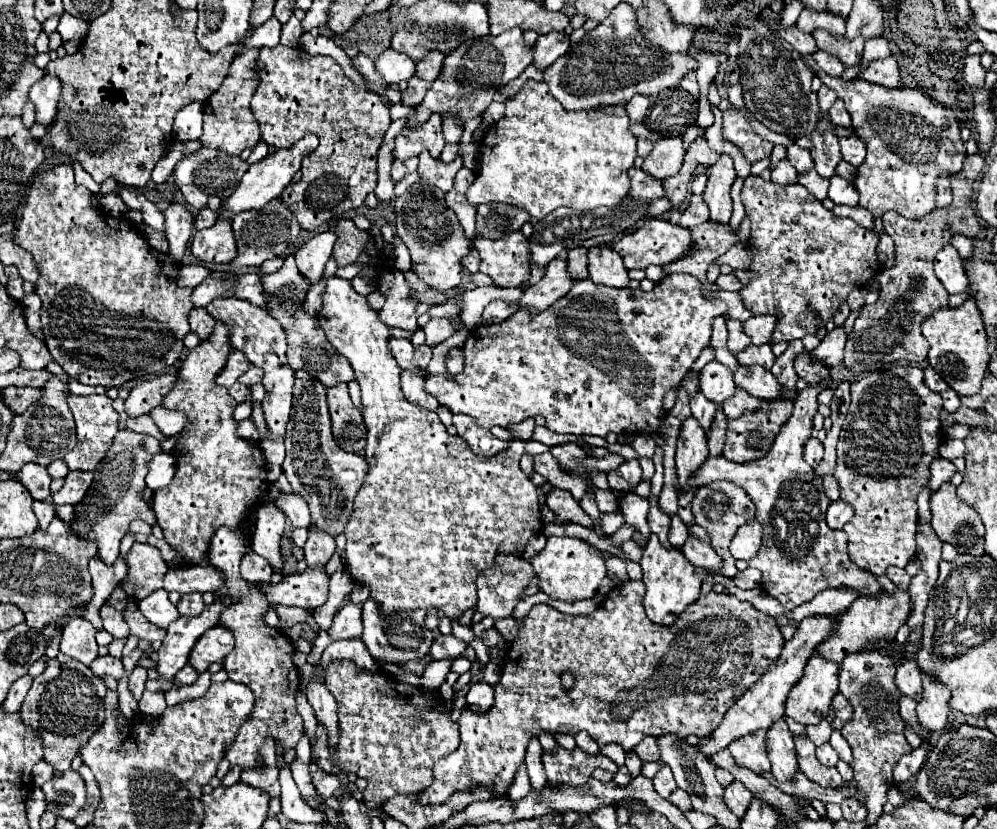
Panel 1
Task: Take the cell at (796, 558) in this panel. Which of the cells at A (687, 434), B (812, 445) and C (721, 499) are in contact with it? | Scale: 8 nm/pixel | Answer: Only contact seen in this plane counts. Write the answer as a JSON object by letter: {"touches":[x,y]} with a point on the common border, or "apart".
{"A":{"touches":[697,471]},"B":{"touches":[803,456]},"C":{"touches":[740,488]}}

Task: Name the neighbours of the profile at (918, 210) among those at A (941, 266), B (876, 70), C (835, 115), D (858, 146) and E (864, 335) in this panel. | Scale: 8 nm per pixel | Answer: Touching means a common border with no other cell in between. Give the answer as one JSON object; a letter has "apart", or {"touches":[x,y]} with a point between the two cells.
{"A":"apart","B":{"touches":[880,85]},"C":{"touches":[846,110]},"D":{"touches":[865,148]},"E":{"touches":[906,217]}}

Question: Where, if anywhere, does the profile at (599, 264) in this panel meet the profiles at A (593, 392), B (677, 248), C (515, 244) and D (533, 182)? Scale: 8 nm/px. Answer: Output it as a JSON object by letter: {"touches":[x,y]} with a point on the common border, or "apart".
{"A":{"touches":[605,284]},"B":{"touches":[619,255]},"C":"apart","D":"apart"}

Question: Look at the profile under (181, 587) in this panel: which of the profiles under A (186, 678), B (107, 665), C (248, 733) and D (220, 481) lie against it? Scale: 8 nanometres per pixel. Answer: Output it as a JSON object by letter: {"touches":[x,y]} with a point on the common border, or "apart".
{"A":"apart","B":"apart","C":{"touches":[221,575]},"D":{"touches":[187,566]}}

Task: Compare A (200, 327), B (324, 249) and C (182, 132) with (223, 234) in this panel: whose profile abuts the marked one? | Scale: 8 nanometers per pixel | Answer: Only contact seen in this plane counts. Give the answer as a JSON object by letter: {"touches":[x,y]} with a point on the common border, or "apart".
{"A":"apart","B":"apart","C":"apart"}

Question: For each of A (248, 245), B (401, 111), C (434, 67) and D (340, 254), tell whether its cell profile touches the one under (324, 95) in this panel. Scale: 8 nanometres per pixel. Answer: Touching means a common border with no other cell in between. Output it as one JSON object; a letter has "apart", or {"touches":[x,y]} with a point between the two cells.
{"A":{"touches":[291,213]},"B":{"touches":[389,113]},"C":"apart","D":{"touches":[340,217]}}

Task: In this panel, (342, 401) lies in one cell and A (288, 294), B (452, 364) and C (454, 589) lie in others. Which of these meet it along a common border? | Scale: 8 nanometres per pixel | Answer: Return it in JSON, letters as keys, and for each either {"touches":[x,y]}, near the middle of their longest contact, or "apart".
{"A":{"touches":[337,384]},"B":"apart","C":{"touches":[366,431]}}

